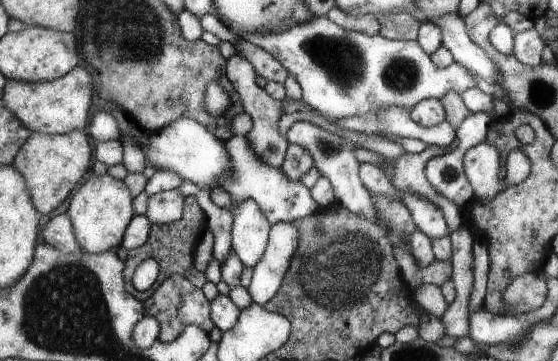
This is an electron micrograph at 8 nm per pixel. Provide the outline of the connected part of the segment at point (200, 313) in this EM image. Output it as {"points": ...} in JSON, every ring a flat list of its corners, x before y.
{"points":[[173,274,163,282,153,295,144,302,146,315,154,315,161,324,159,341,169,343,180,337,190,325,196,325,201,330,211,333,215,328,212,319,212,304,199,287,196,287,191,280,183,275]]}

